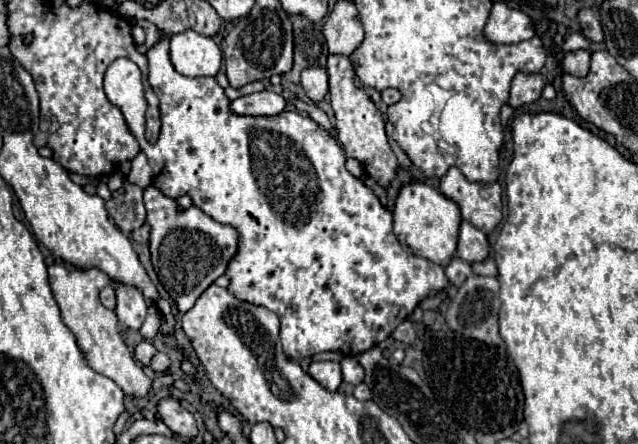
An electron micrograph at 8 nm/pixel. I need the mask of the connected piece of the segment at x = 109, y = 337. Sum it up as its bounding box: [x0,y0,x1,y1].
[49,266,151,396]

